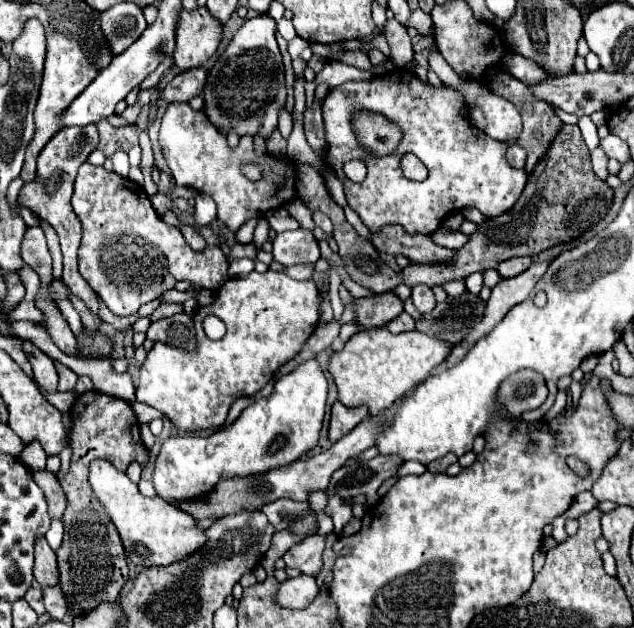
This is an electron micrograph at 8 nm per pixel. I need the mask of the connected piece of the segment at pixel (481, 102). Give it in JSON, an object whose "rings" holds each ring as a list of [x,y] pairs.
{"rings":[[[431,53],[429,65],[431,65],[431,69],[439,75],[439,79],[441,79],[447,87],[457,89],[457,91],[463,95],[463,99],[465,99],[471,107],[477,107],[477,109],[483,111],[483,115],[485,115],[485,129],[483,129],[483,131],[485,131],[487,137],[497,139],[497,141],[505,141],[505,143],[511,145],[509,151],[507,151],[507,161],[509,161],[513,167],[517,167],[517,169],[525,167],[527,153],[525,153],[523,147],[517,145],[517,139],[519,139],[519,135],[521,135],[521,131],[523,131],[523,123],[521,123],[521,113],[519,113],[519,109],[517,109],[511,101],[507,101],[507,99],[503,99],[503,97],[491,93],[491,91],[489,91],[485,85],[481,85],[479,81],[473,81],[473,79],[467,79],[467,77],[459,77],[459,75],[447,65],[447,61],[445,61],[439,53]]]}

